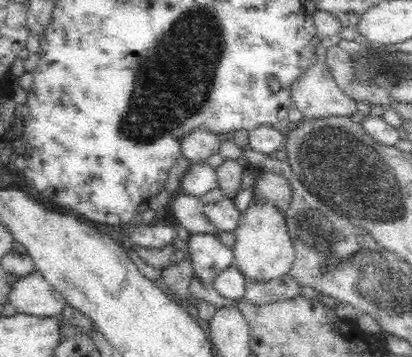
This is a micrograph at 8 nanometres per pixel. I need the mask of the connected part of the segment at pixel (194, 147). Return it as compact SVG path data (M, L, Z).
M192 128L182 140L182 154L192 162L205 162L220 150L221 140L217 133L205 128Z

